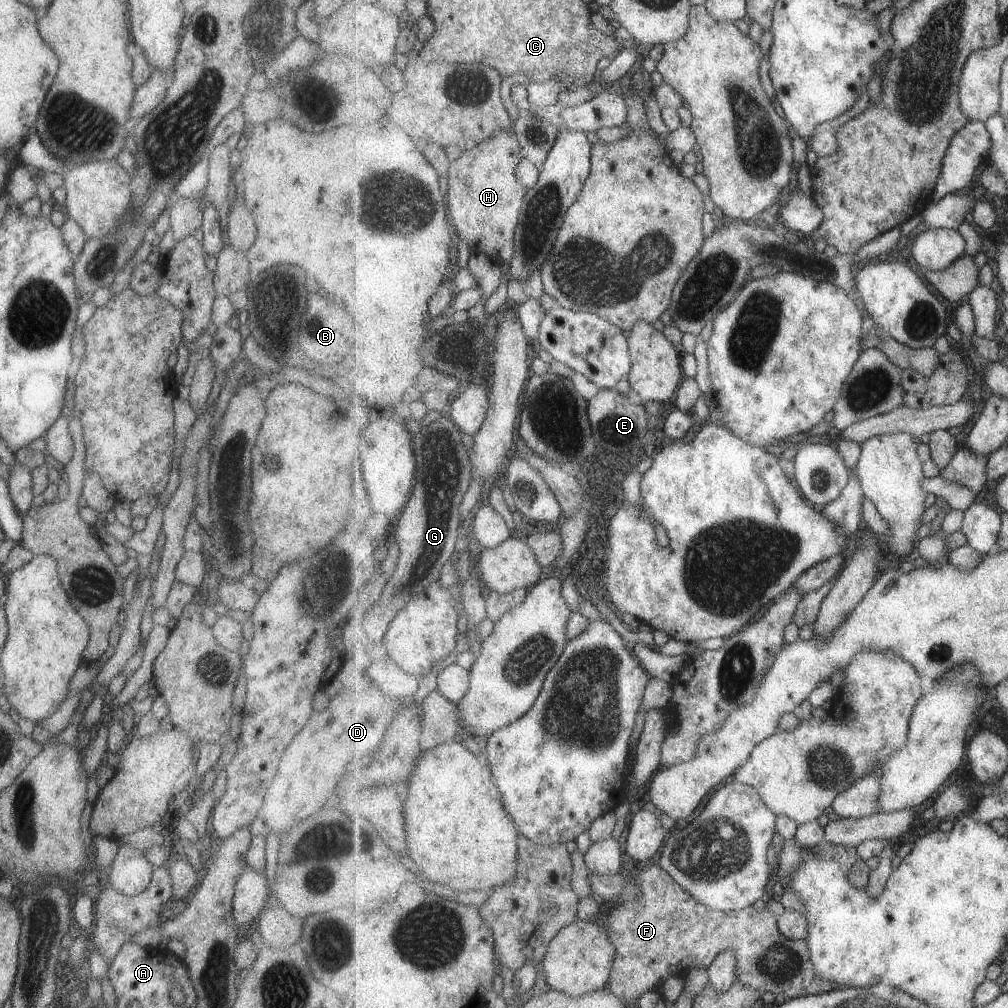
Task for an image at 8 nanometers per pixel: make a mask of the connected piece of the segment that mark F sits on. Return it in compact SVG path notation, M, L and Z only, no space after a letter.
M653 861L653 866L646 864L635 875L635 884L639 884L641 891L639 901L625 898L601 922L618 953L607 985L629 1007L647 990L659 991L657 988L669 976L684 978L693 968L708 969L715 958L727 950L735 950L737 976L741 982L757 988L761 994L772 992L791 999L846 988L843 984L823 980L823 976L815 972L807 941L787 938L779 928L778 916L767 909L747 907L741 912L721 912L701 904L657 861Z

